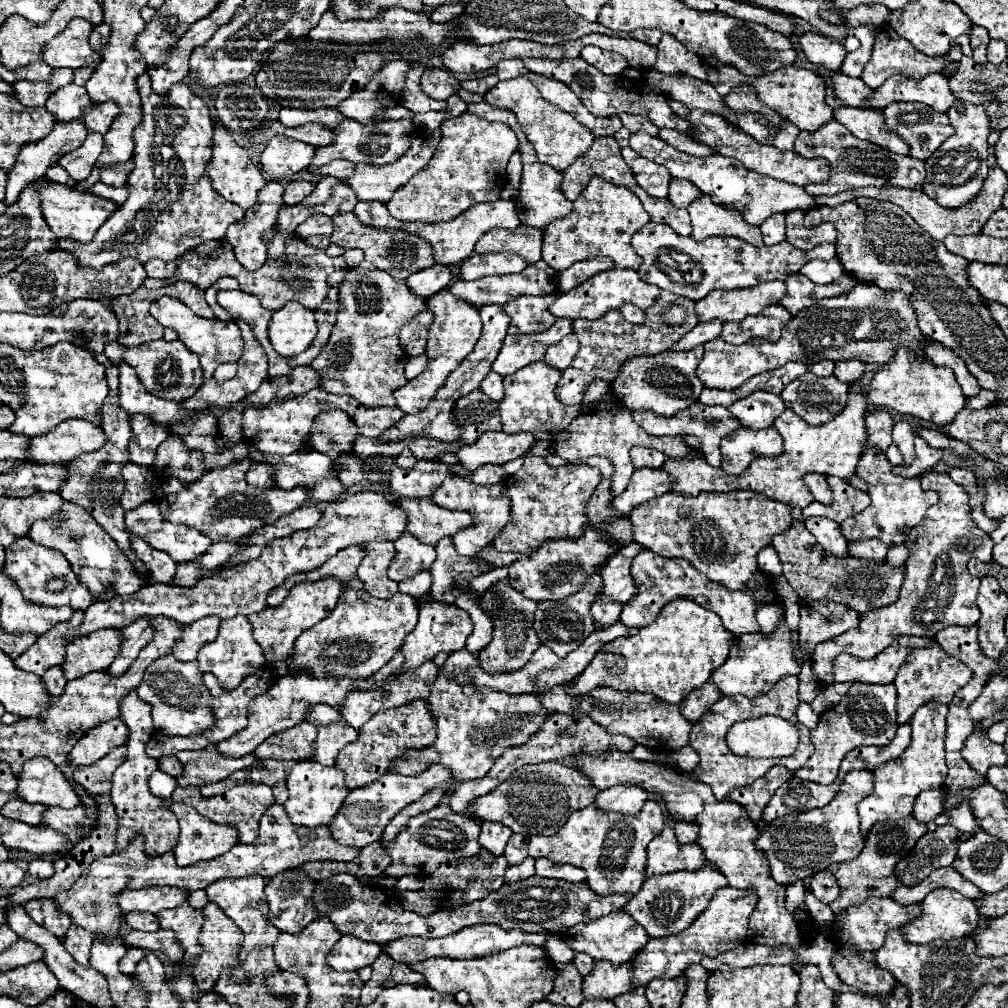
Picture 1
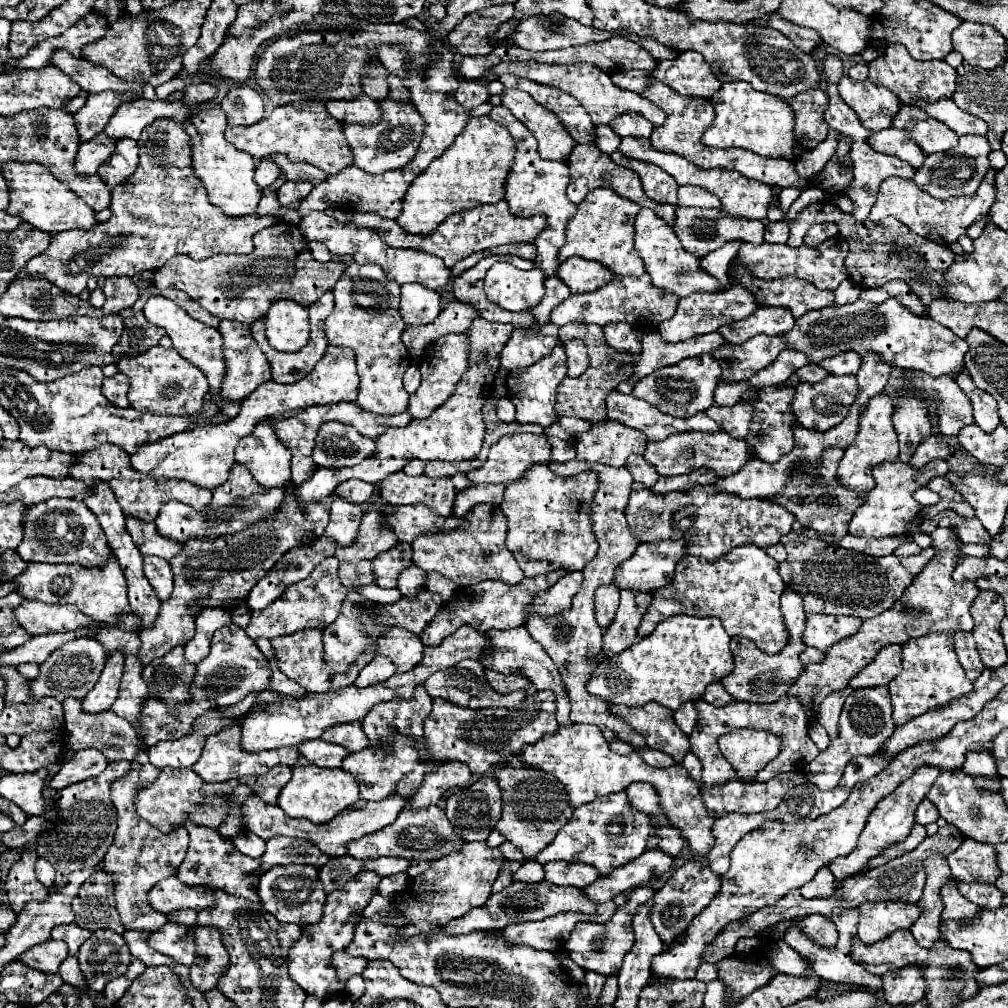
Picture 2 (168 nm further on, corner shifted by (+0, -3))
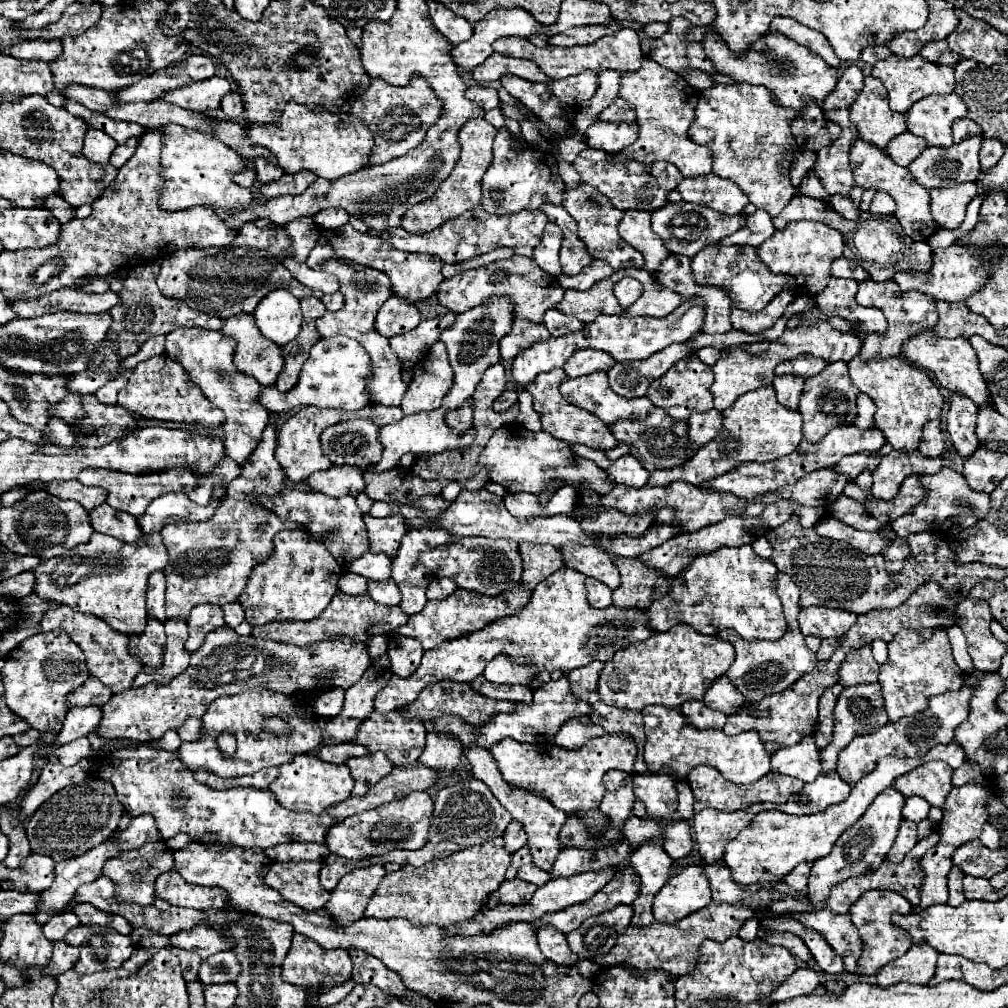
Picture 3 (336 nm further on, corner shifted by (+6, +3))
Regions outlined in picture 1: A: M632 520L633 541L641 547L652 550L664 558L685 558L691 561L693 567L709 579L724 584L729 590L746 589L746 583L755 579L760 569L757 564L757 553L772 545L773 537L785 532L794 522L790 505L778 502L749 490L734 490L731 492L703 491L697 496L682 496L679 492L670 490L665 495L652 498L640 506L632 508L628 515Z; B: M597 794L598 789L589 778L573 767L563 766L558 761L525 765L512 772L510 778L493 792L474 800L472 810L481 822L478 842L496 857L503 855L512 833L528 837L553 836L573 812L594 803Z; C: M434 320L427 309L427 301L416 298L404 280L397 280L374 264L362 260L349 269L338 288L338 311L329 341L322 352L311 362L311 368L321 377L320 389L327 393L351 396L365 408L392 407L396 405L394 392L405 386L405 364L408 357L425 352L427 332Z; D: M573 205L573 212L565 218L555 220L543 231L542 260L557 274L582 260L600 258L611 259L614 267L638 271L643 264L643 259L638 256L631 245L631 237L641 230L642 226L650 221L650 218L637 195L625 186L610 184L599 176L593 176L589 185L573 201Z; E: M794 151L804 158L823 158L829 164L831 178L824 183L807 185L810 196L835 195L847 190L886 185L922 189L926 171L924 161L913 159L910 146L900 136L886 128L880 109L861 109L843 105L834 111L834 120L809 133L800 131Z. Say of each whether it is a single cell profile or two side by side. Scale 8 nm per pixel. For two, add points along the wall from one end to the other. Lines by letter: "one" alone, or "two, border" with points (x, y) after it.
A: one
B: two, border (481, 822), (483, 820), (500, 822), (512, 832)
C: two, border (426, 309), (417, 313), (399, 331), (399, 345), (408, 356)
D: one
E: two, border (834, 120), (836, 119), (852, 135), (858, 138), (871, 141), (898, 155), (910, 155)

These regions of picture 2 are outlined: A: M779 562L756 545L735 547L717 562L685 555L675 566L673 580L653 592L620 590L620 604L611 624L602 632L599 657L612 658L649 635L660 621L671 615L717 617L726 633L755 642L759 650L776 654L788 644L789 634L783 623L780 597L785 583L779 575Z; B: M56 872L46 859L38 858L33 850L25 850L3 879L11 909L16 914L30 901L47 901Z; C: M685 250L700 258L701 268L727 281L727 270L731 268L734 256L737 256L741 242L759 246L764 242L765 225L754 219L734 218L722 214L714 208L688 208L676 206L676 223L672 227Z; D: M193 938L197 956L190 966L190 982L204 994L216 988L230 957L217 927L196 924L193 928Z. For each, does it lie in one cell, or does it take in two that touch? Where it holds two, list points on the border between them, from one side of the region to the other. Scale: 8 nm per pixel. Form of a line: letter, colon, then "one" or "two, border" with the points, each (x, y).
A: two, border (651, 592), (647, 608), (636, 629), (639, 638)
B: two, border (38, 858), (35, 861), (35, 876), (48, 889)
C: two, border (740, 242), (736, 240), (729, 241), (700, 258)
D: one

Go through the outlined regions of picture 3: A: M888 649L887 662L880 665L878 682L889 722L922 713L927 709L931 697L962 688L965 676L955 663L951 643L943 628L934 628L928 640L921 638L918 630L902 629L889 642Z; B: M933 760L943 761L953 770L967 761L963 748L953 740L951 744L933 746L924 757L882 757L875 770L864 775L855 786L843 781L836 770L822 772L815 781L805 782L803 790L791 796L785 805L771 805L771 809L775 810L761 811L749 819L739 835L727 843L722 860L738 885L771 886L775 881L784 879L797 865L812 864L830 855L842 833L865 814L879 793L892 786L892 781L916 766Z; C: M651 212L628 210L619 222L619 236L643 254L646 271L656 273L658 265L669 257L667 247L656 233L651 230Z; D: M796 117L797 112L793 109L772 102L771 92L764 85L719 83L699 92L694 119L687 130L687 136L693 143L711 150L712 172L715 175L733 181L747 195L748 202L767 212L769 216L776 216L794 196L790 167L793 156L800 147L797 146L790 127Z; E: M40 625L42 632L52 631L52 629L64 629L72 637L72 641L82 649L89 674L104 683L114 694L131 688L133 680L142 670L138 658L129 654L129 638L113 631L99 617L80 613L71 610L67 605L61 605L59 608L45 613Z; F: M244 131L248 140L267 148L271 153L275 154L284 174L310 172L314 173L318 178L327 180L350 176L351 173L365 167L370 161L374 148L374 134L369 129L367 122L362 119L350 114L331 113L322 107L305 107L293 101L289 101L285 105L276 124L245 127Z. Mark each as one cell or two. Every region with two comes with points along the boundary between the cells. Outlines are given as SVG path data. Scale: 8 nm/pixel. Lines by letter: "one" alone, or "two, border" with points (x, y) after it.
A: one
B: two, border (852, 786), (850, 792), (843, 800), (831, 804), (813, 815), (797, 815), (773, 810)
C: one
D: one
E: one
F: one

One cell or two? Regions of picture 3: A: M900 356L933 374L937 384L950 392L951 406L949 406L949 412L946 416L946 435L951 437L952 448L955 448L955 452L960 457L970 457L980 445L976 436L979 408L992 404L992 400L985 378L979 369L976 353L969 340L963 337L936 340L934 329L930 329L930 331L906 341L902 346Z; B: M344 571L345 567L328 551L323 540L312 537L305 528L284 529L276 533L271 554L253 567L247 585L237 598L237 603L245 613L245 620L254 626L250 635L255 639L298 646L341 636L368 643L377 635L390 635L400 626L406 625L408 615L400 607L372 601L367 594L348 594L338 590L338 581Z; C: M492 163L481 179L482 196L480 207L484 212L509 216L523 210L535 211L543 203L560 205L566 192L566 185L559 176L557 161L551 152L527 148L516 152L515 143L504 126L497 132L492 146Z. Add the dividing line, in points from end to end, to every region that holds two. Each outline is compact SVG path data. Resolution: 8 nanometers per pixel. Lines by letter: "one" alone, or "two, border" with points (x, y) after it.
A: two, border (950, 394), (958, 393), (967, 396), (978, 408)
B: two, border (337, 589), (330, 599), (330, 603), (317, 616), (309, 620), (272, 620), (254, 626)
C: one

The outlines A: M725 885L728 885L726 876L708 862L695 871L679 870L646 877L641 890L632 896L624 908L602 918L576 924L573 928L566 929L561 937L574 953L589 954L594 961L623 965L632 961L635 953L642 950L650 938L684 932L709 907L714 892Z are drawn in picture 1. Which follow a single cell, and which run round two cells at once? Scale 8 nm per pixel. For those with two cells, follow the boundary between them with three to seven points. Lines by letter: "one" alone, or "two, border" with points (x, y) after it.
A: two, border (621, 909), (624, 909), (650, 937)

